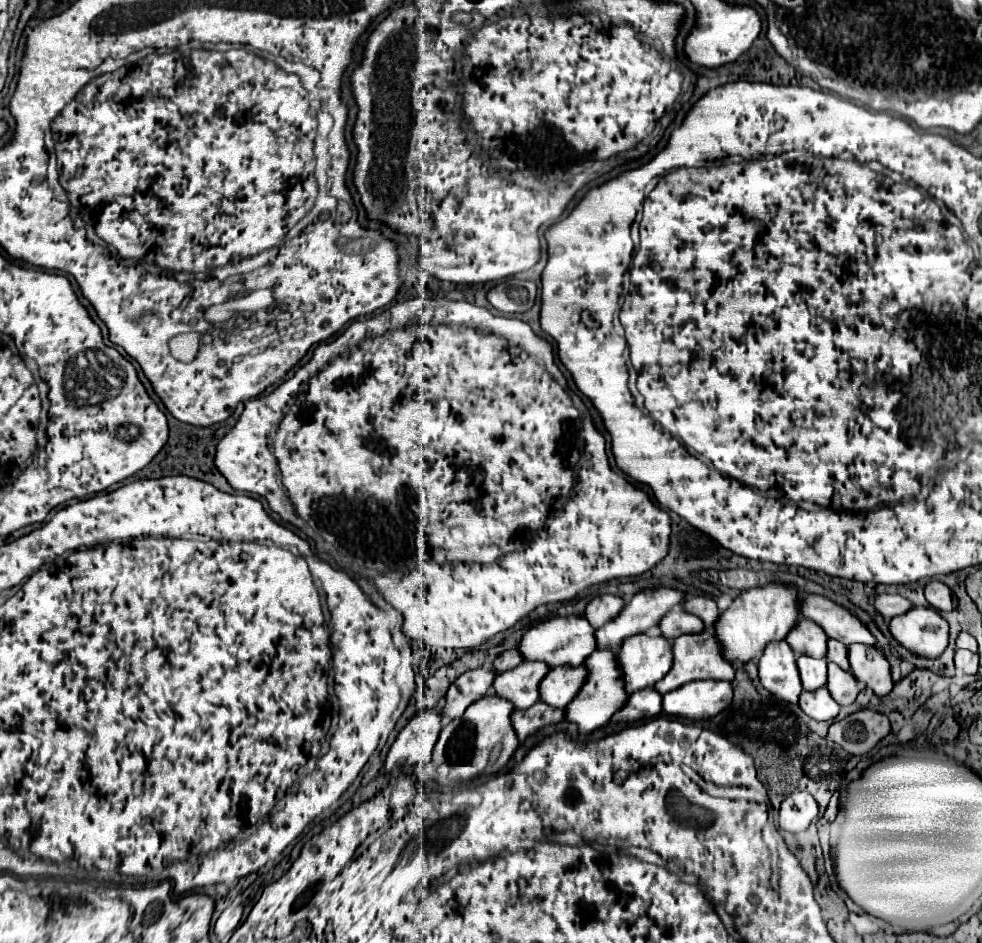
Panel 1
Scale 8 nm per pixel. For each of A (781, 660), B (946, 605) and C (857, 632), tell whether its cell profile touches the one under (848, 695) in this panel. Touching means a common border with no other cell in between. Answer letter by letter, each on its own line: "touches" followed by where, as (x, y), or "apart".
A: apart
B: apart
C: apart

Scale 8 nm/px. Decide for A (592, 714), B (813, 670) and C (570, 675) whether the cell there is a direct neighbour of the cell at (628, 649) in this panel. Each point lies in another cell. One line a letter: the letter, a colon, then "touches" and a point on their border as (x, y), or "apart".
A: touches (621, 674)
B: apart
C: apart

